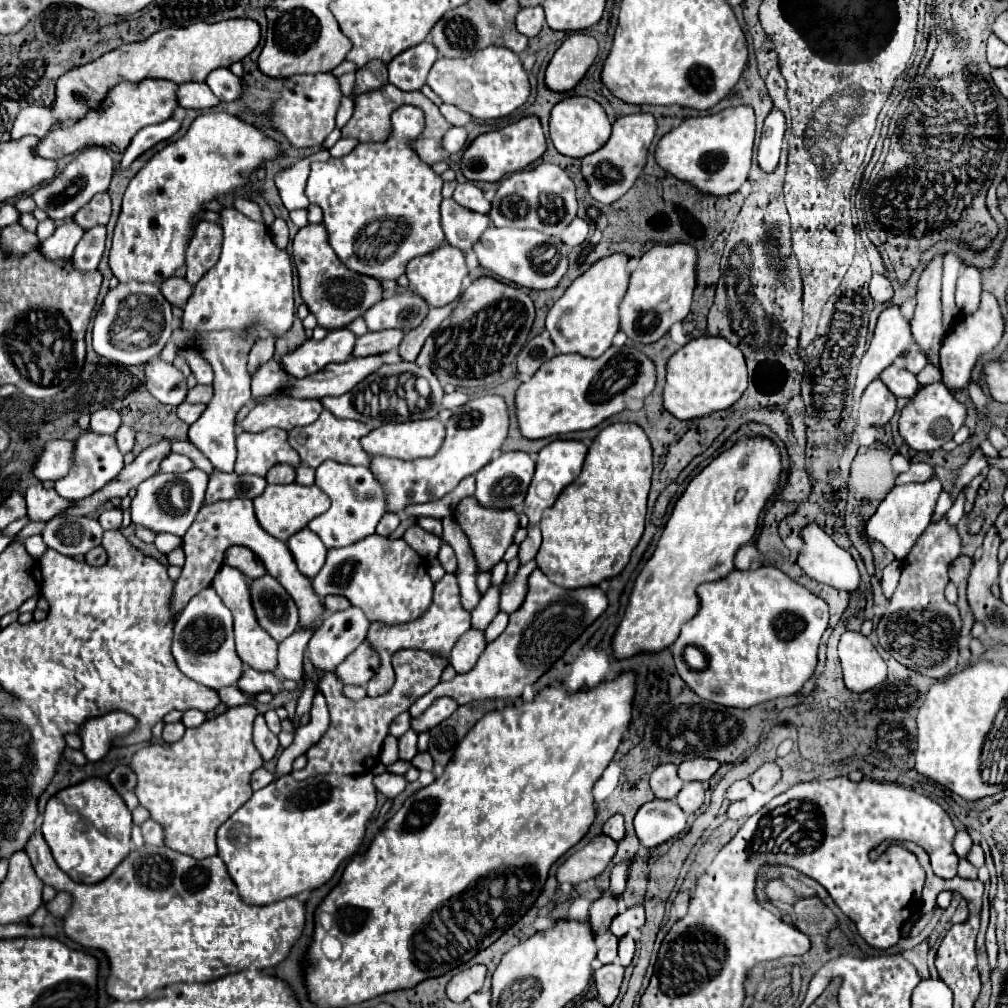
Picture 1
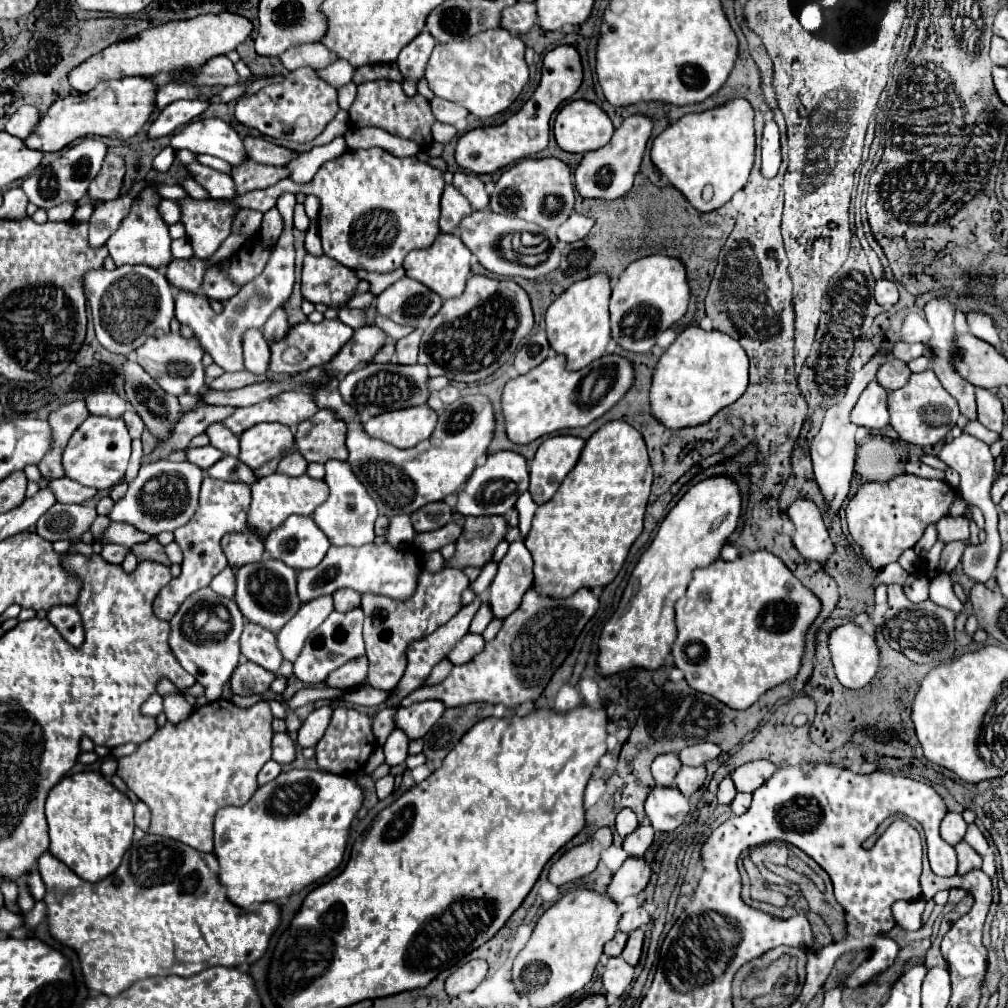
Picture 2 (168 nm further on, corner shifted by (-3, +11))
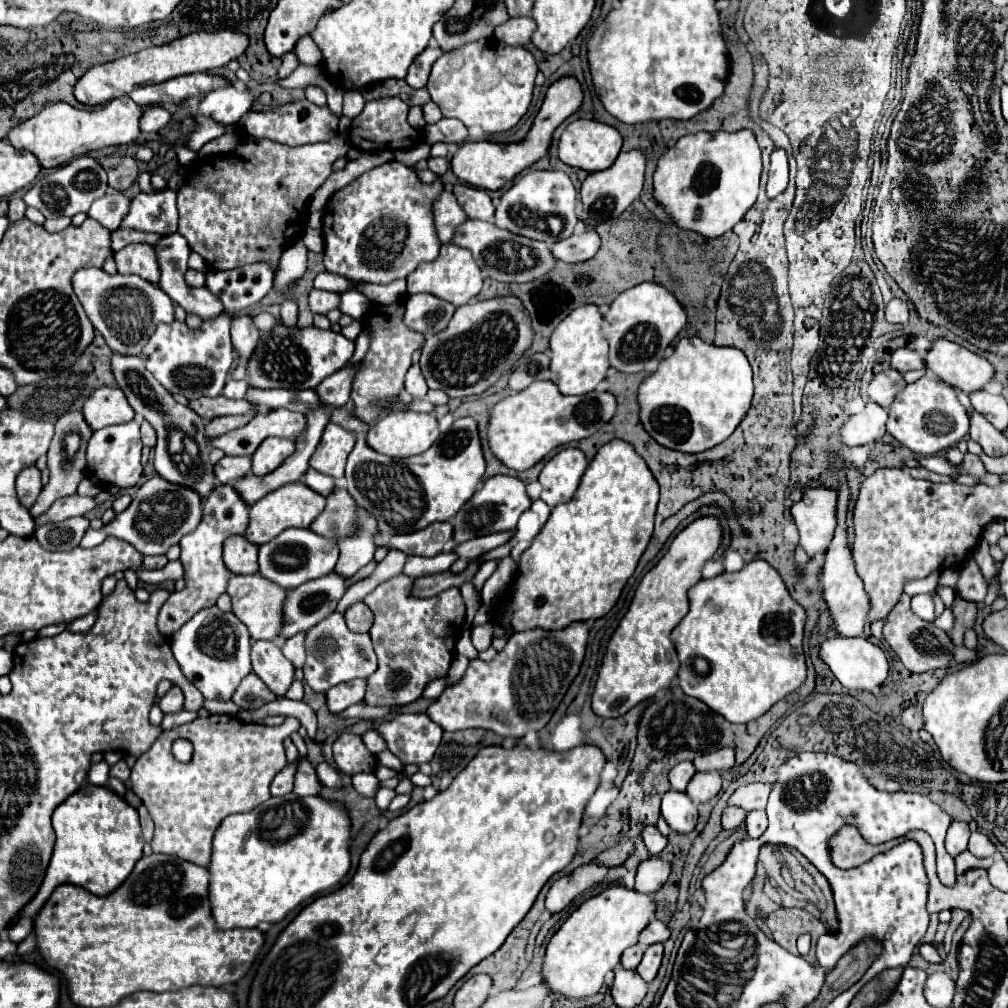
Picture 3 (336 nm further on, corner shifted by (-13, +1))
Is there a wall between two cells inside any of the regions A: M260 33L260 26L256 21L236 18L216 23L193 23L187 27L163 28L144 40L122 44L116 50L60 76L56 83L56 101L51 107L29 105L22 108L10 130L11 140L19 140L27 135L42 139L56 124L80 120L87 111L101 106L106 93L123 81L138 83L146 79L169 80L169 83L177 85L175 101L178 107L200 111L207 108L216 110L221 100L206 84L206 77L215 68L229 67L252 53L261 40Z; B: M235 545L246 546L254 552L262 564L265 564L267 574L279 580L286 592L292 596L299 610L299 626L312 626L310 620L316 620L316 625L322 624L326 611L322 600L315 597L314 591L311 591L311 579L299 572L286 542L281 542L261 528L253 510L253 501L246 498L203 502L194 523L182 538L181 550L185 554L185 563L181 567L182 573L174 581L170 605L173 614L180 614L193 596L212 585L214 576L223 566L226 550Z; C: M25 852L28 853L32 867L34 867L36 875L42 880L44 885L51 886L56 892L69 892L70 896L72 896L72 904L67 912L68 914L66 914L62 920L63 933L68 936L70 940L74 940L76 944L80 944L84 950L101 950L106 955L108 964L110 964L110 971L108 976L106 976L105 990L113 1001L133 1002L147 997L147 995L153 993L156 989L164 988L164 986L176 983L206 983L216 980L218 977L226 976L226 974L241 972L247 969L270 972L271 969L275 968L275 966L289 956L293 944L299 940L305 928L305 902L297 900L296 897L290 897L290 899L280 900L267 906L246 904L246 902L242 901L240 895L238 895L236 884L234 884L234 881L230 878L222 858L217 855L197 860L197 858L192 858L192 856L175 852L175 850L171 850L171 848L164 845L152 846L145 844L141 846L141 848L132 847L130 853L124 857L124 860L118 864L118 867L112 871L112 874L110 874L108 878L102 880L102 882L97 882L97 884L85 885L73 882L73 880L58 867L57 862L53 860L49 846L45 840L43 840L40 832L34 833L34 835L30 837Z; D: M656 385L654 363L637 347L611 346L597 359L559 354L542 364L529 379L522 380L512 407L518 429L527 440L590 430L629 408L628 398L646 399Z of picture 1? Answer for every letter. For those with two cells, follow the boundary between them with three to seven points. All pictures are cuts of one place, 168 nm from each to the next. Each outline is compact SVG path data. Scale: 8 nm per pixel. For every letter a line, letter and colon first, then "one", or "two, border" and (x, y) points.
A: two, border (204, 81), (185, 81), (177, 85)
B: one
C: one
D: one

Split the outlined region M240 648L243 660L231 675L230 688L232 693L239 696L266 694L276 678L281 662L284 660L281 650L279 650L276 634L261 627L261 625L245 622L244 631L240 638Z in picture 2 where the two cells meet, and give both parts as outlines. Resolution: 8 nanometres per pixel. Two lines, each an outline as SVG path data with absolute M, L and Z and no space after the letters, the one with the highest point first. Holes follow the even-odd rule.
M245 622L240 638L240 648L243 659L253 661L273 674L278 672L284 660L276 634L251 622Z
M243 659L231 675L230 688L234 695L264 695L270 690L276 674L261 668L261 665Z

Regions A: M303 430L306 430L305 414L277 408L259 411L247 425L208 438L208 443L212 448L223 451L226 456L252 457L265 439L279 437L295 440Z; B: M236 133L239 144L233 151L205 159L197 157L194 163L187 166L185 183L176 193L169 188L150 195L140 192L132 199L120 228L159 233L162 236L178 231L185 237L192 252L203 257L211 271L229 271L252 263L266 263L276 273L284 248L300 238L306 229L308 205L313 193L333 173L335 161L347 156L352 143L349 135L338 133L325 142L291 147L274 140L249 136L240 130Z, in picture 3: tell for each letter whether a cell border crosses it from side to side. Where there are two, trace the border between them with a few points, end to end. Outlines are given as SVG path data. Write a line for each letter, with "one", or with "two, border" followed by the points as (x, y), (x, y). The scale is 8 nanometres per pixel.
A: one
B: two, border (176, 193), (175, 205), (177, 209), (178, 230)

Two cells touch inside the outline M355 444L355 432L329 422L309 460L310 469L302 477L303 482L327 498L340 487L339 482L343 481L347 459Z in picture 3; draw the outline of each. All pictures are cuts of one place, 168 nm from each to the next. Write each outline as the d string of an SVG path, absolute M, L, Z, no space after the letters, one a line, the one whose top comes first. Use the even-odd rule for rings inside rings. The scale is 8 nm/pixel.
M329 422L319 440L315 453L309 460L310 468L328 475L336 481L343 481L347 459L355 448L355 444L355 432Z
M313 468L308 470L308 473L302 477L302 480L310 489L317 491L317 493L323 495L325 498L327 498L331 492L334 492L336 488L340 487L339 481L323 473L319 473L319 471L315 471Z

